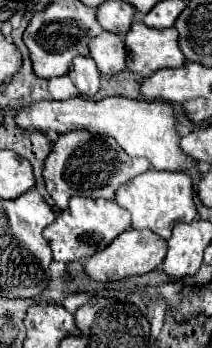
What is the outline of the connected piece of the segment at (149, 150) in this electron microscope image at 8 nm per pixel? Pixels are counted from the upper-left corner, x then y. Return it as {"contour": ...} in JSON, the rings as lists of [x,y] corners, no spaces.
{"contour":[[[70,97],[64,101],[36,101],[20,113],[16,113],[16,125],[24,131],[74,131],[86,129],[90,133],[100,133],[102,137],[114,137],[116,143],[130,157],[146,157],[154,169],[180,171],[196,167],[196,161],[186,157],[178,147],[178,133],[174,129],[174,109],[160,101],[132,101],[124,97],[106,97],[100,101]]]}

